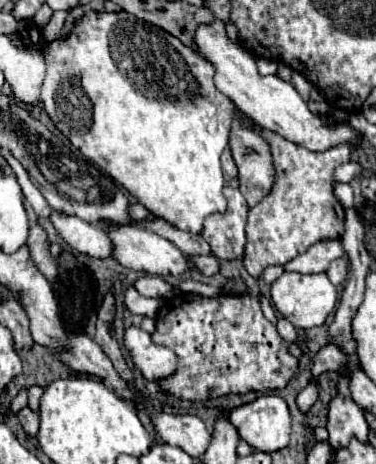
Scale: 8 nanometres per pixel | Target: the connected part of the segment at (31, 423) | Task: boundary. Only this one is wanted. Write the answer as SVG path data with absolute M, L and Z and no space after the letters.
M22 408L20 414L18 414L18 420L20 420L24 432L26 432L30 438L34 438L34 436L38 434L40 420L38 420L38 414L36 414L36 412L32 412L30 408Z

